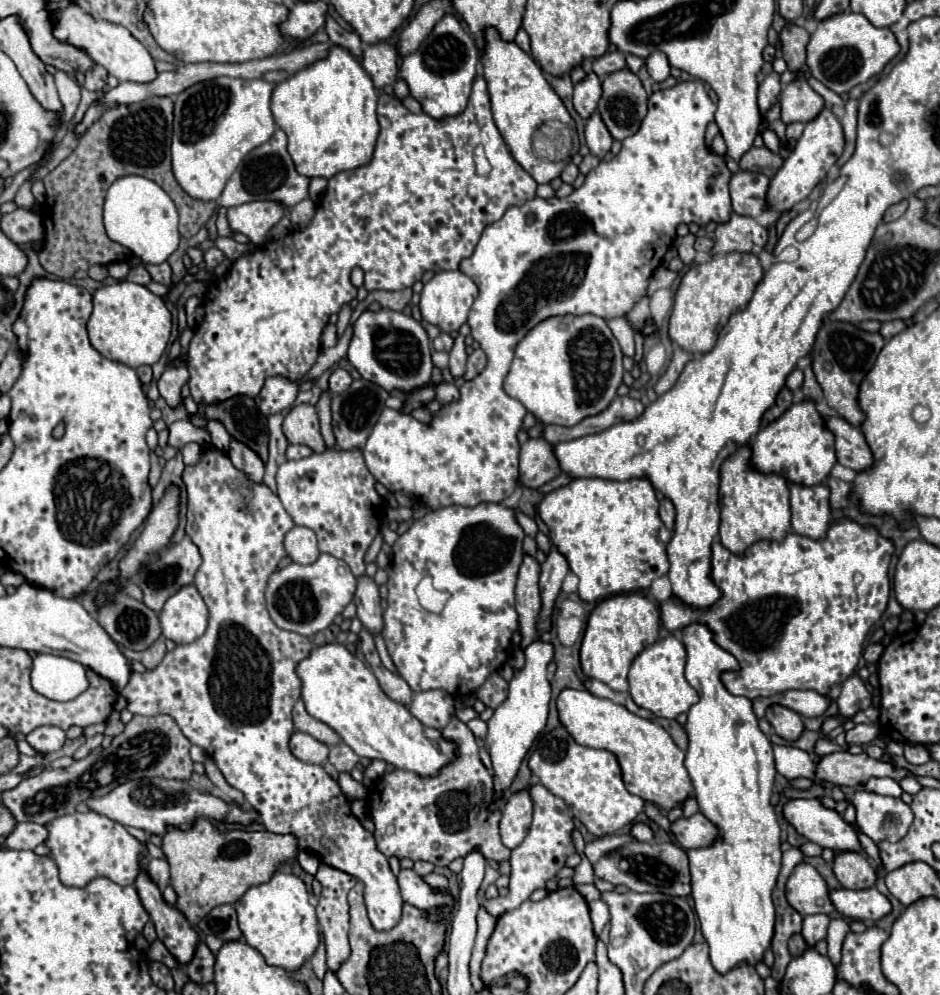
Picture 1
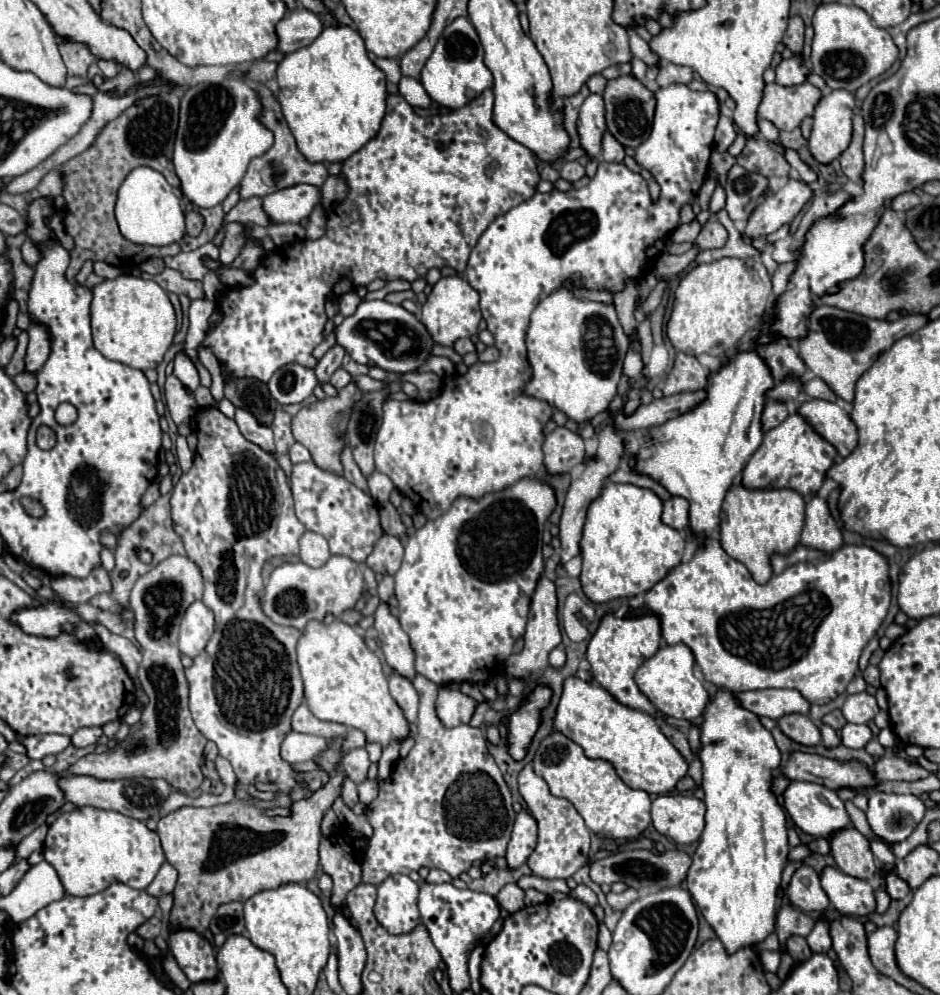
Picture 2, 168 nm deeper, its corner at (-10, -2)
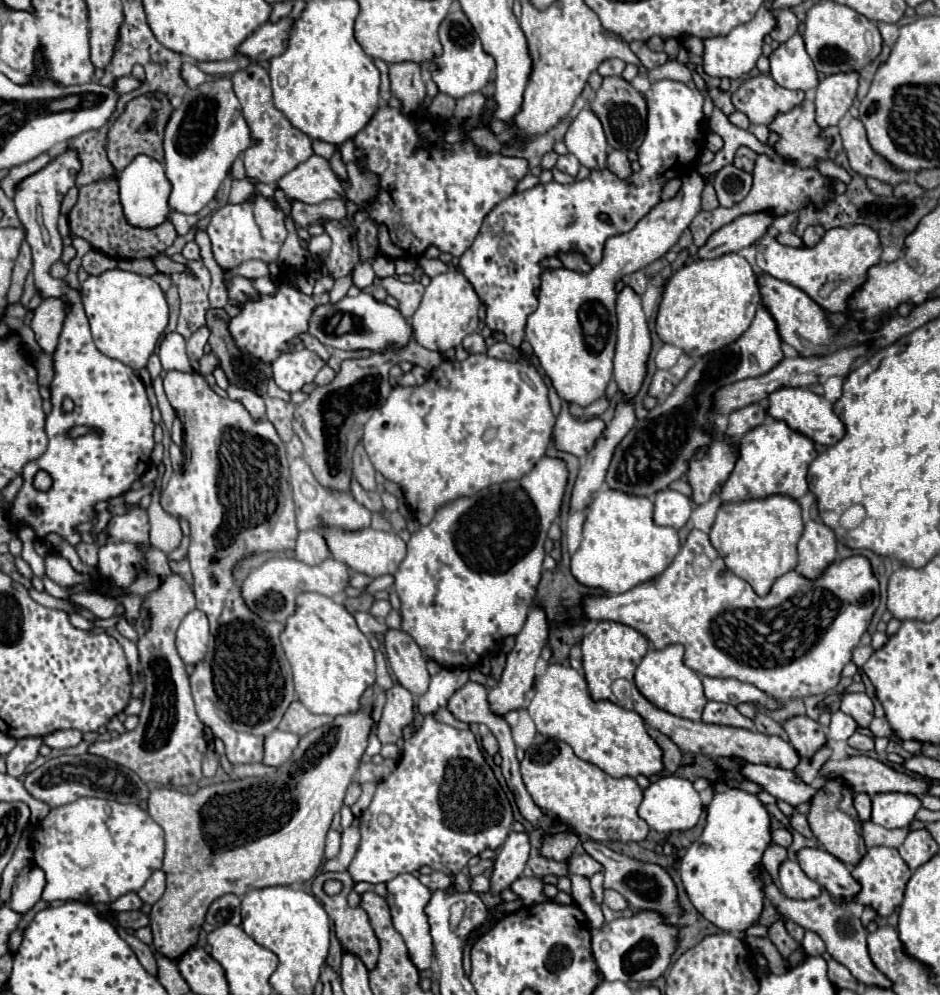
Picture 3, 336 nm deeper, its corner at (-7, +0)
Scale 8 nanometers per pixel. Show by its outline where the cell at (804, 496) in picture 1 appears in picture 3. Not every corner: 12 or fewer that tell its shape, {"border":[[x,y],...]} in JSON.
{"border":[[823,522],[805,524],[795,570],[819,576],[837,560],[835,532]]}

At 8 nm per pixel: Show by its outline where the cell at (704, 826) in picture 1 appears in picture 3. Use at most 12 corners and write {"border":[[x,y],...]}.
{"border":[[661,776],[639,816],[657,832],[691,830],[703,804],[685,778]]}

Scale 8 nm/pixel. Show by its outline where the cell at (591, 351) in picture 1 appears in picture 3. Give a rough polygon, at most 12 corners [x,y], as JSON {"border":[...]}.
{"border":[[685,176],[589,274],[541,274],[525,334],[563,402],[605,396],[615,282],[667,254],[699,214]]}

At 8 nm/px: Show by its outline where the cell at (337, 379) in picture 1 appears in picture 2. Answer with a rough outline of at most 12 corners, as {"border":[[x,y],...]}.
{"border":[[344,368],[330,376],[334,388],[344,388],[352,376]]}

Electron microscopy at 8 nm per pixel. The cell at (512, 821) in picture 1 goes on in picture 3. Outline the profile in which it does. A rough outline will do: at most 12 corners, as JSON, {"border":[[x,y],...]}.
{"border":[[511,832],[497,852],[491,892],[509,888],[529,858],[529,834]]}

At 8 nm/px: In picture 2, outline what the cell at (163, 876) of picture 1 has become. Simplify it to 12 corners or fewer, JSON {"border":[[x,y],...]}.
{"border":[[166,862],[146,888],[150,896],[172,894],[178,878]]}

